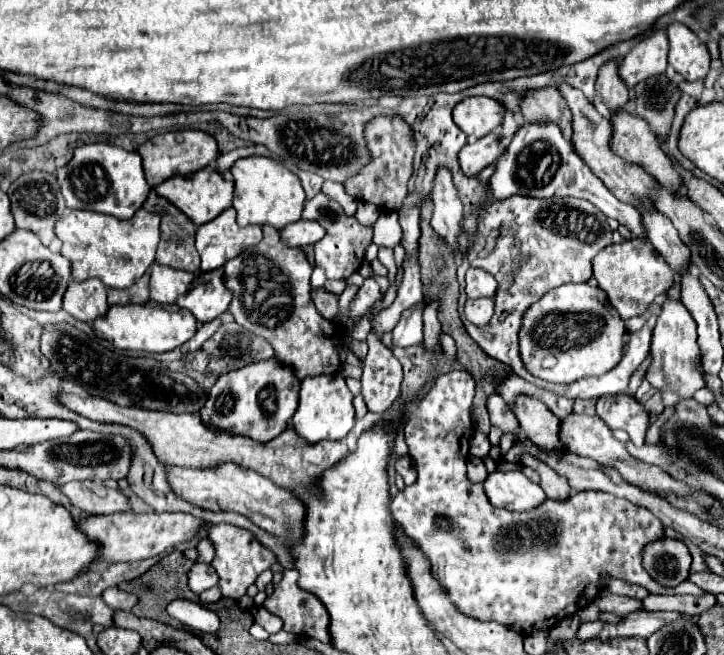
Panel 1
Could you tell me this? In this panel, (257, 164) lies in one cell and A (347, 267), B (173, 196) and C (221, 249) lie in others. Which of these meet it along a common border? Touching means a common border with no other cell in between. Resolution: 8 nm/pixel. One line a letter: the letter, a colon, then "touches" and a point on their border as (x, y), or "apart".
A: touches (303, 208)
B: touches (233, 190)
C: touches (238, 222)

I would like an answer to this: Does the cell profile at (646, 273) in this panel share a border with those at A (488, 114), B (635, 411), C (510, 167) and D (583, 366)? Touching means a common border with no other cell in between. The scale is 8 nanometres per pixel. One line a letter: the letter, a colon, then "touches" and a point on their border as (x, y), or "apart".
A: apart
B: apart
C: touches (639, 237)
D: touches (610, 302)

